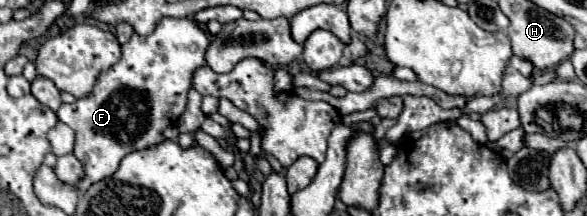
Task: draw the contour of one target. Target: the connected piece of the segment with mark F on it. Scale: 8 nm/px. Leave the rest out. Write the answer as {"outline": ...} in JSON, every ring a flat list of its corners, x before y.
{"outline":[[163,18,149,36,133,34,129,42,121,46,119,62,97,78,97,84,93,86,93,92,89,96,77,100,75,104,61,104,61,108,57,110,57,118,77,132,73,154,85,166,85,180,77,184,81,190,87,190,87,186,91,186,93,182,109,178,119,168,123,156,135,150,153,148,165,140,165,128,173,126,187,108,187,94,193,88,193,72,207,64,207,46,209,38,193,18]]}

